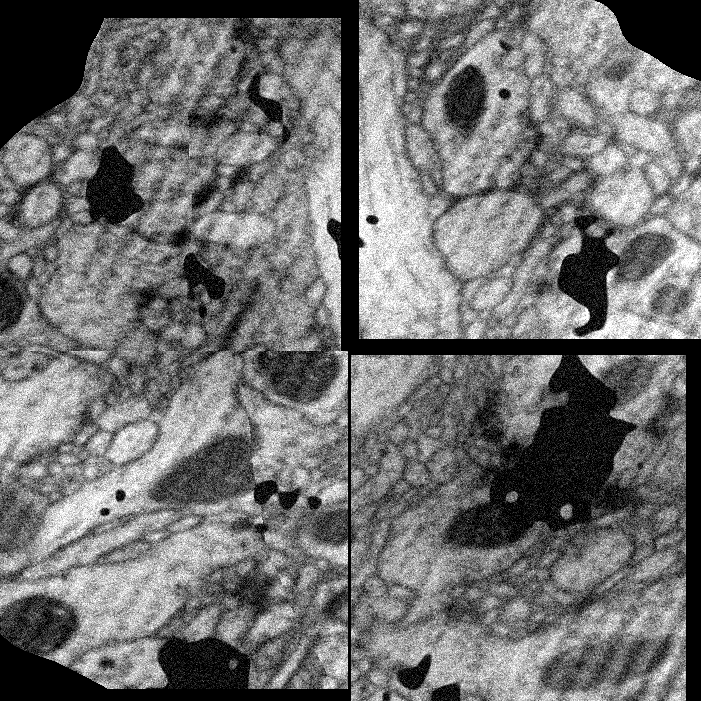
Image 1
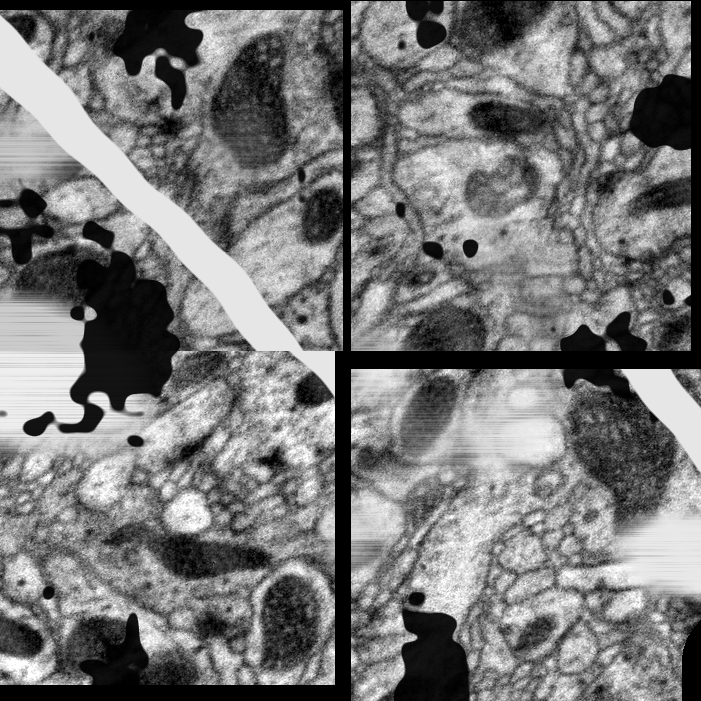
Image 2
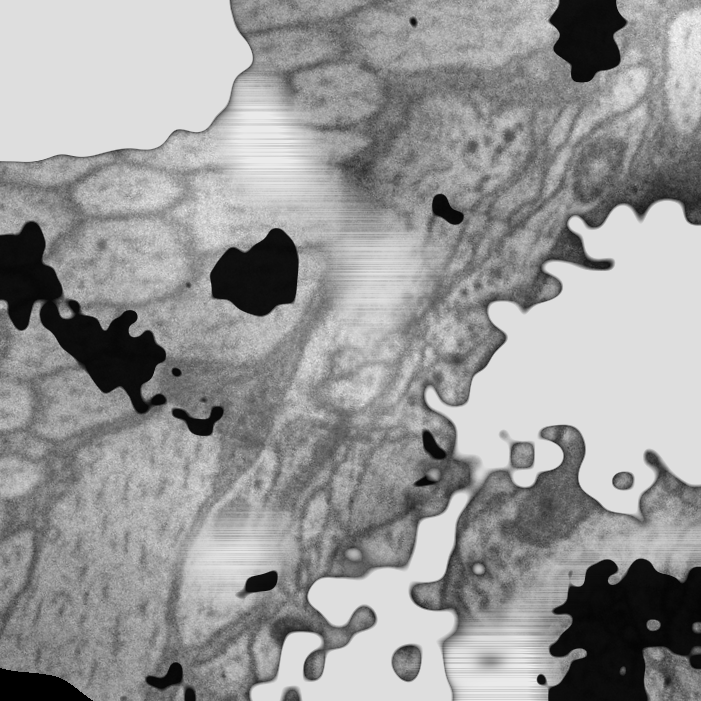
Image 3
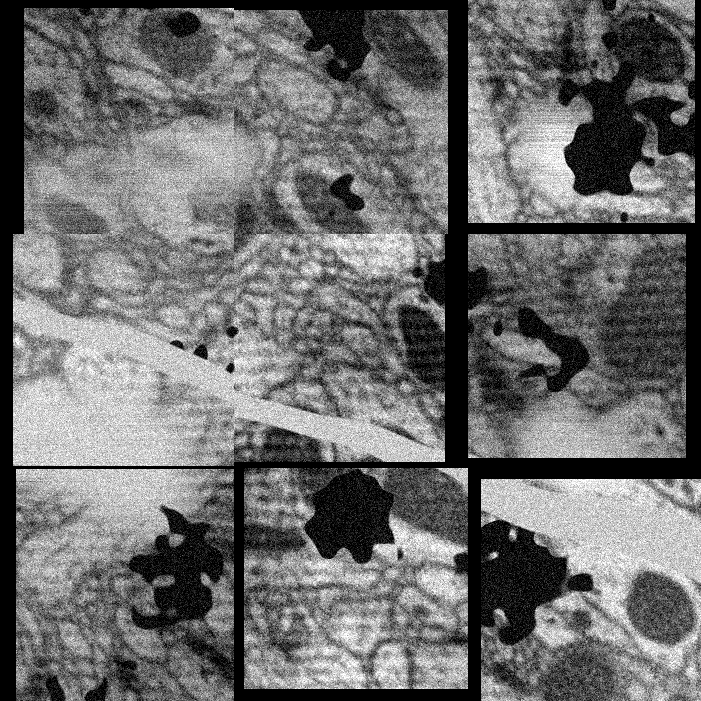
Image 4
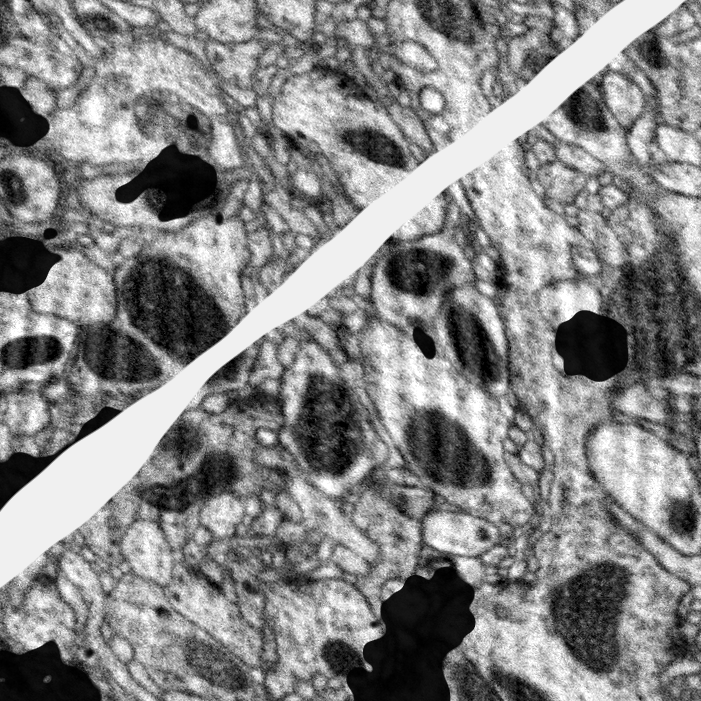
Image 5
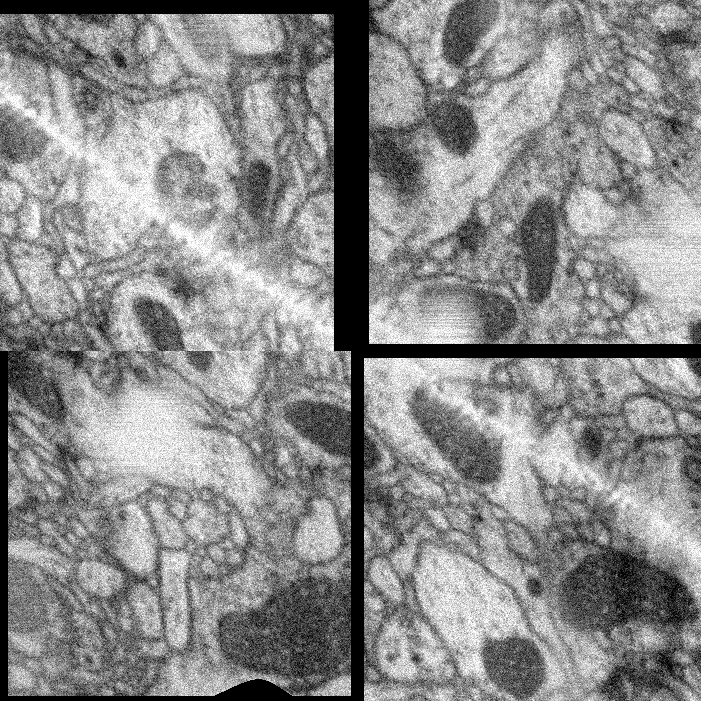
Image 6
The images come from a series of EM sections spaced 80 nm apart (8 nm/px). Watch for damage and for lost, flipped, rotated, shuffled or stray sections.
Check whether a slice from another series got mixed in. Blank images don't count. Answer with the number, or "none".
3

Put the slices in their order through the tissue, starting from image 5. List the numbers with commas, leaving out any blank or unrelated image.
5, 2, 6, 4, 1

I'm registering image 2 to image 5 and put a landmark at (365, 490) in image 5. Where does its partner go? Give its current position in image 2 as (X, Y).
(323, 560)

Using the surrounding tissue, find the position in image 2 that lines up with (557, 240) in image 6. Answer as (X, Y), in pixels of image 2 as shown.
(214, 540)

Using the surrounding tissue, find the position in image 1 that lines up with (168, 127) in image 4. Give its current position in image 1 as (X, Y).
(654, 393)

